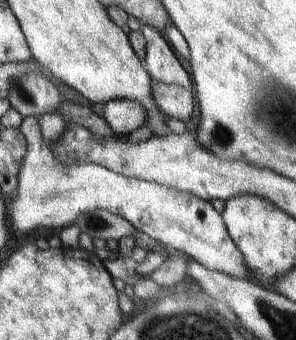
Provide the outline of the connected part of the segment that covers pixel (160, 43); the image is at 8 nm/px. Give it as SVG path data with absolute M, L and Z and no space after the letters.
M140 22L139 31L145 37L147 52L144 67L151 79L194 91L190 75L180 64L175 51L172 50L172 46L164 34L144 22Z

